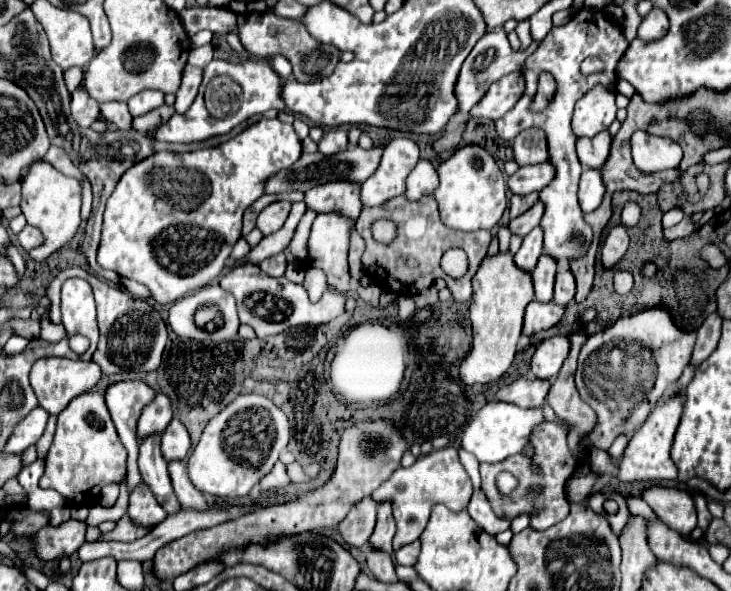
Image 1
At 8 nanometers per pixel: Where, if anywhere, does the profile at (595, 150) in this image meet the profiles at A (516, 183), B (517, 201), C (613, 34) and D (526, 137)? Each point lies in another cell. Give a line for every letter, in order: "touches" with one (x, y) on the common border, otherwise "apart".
A: apart
B: apart
C: touches (576, 154)
D: apart

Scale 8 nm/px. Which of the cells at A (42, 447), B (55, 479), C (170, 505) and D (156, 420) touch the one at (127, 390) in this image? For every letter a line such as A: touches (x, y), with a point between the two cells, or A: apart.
A: apart
B: touches (116, 431)
C: touches (137, 463)
D: touches (140, 416)

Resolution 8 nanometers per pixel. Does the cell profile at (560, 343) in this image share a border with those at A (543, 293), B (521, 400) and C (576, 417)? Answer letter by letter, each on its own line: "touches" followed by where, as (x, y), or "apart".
A: apart
B: touches (541, 379)
C: touches (560, 368)

